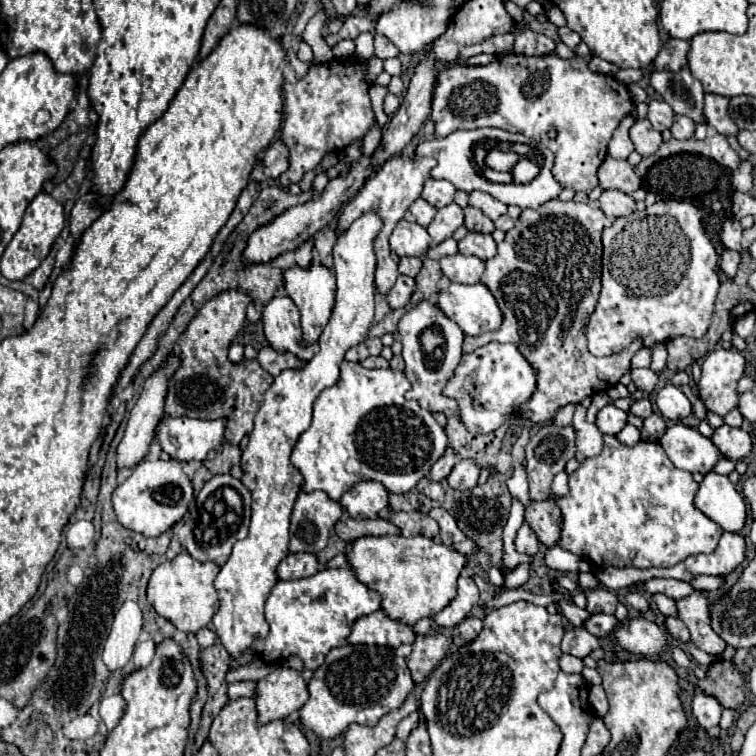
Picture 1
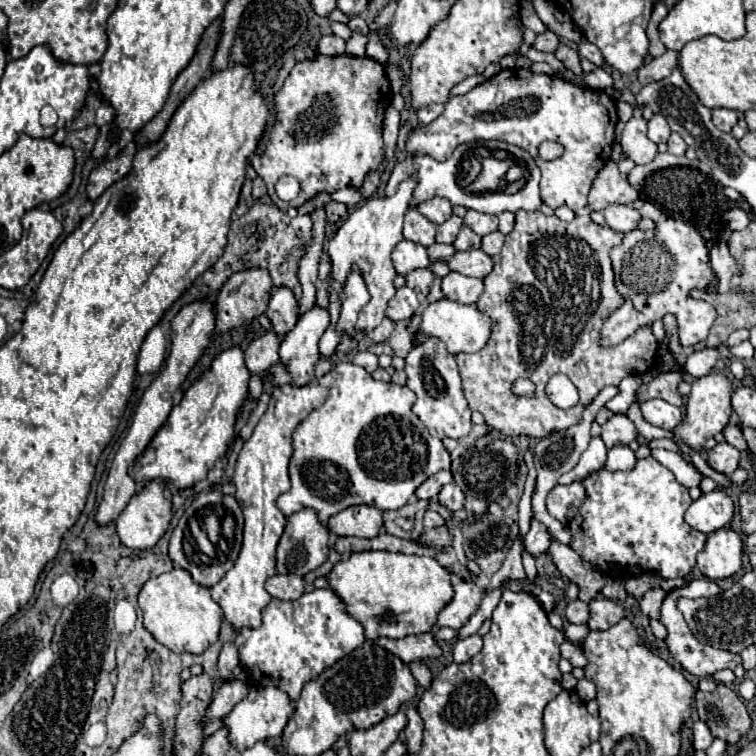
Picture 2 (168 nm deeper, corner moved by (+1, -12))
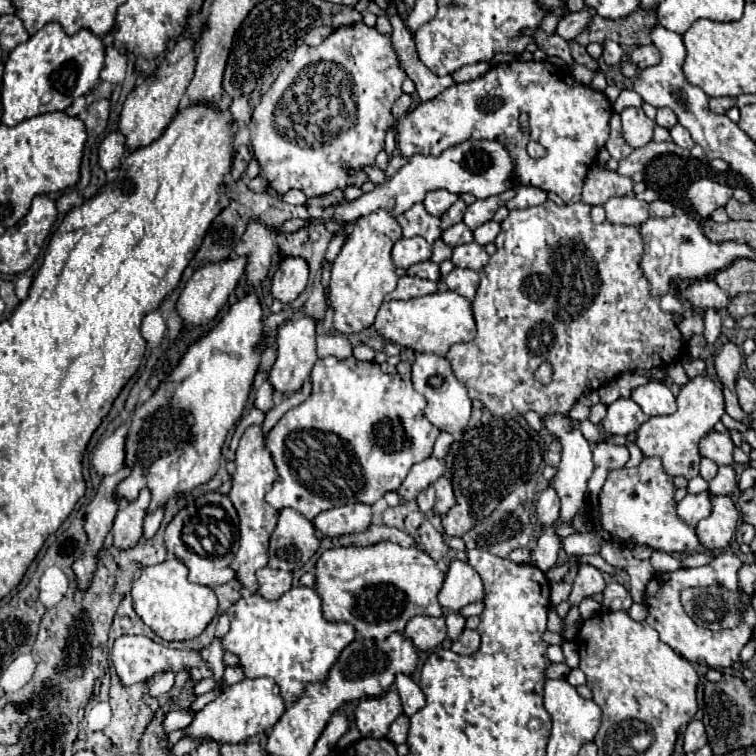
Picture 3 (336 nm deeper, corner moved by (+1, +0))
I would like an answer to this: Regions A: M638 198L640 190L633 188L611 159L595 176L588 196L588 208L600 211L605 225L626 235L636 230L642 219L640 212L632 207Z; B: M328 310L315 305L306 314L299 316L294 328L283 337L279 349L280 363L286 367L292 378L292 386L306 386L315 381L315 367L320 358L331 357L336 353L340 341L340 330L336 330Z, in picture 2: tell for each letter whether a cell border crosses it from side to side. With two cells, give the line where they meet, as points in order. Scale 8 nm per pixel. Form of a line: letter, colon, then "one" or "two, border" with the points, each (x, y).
A: two, border (631, 205), (611, 203), (601, 212)
B: two, border (331, 326), (321, 337), (319, 346), (321, 357)

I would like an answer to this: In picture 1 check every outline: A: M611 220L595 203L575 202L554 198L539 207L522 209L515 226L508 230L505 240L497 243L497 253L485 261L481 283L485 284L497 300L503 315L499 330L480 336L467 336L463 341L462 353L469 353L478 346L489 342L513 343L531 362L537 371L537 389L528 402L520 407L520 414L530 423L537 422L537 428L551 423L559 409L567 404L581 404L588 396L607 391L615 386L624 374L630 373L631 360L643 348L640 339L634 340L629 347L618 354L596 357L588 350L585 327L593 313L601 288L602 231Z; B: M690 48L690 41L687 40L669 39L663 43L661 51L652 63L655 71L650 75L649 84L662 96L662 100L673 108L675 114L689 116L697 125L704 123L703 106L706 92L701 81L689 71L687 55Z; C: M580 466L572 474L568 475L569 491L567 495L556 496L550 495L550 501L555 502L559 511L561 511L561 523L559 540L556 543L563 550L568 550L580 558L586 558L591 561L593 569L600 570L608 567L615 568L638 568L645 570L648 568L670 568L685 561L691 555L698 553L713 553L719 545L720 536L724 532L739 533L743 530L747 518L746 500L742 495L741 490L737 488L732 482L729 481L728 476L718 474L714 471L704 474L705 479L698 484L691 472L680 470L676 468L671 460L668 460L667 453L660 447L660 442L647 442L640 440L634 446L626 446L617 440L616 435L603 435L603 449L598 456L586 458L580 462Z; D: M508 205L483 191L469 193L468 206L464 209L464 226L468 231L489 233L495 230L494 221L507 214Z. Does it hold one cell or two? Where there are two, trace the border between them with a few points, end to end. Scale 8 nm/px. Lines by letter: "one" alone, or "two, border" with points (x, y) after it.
A: one
B: two, border (687, 67), (685, 66), (677, 71), (655, 71)
C: two, border (700, 484), (693, 498), (694, 503), (724, 531)
D: two, border (468, 205), (477, 207), (493, 221)

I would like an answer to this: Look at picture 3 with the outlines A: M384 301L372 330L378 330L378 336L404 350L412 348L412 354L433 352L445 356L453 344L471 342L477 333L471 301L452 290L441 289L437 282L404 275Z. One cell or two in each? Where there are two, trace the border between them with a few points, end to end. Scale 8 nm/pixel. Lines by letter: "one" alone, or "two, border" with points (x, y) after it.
A: two, border (440, 289), (406, 300), (385, 301)

